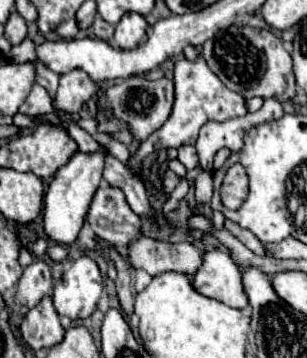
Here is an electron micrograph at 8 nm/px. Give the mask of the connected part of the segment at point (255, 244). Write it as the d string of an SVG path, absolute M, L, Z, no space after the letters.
M226 220L224 227L234 235L246 248L250 248L254 254L258 254L258 256L264 256L264 254L268 254L266 252L266 248L264 248L264 244L250 232L250 230L243 229L238 224Z

